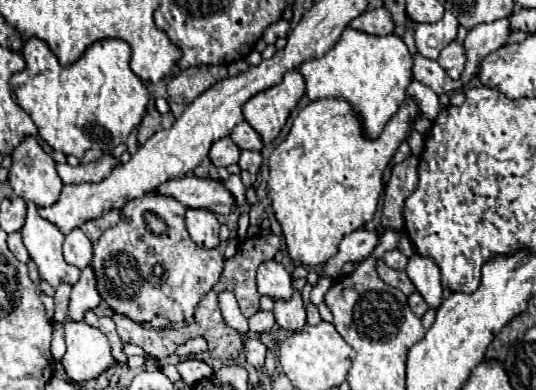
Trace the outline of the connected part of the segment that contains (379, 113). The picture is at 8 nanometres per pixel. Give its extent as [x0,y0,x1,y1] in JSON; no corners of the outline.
[300,28,412,140]

